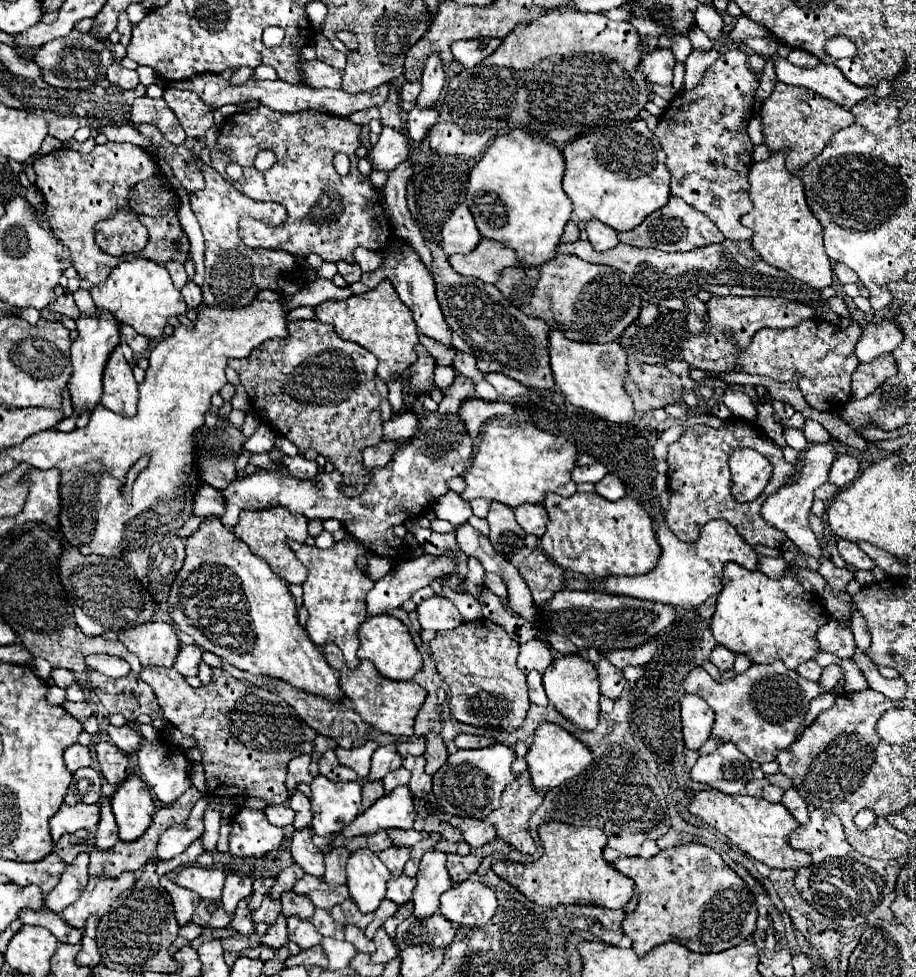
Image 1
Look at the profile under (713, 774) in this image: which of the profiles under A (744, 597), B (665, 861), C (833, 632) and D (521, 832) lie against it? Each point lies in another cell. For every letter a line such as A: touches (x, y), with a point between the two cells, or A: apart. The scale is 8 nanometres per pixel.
A: apart
B: apart
C: apart
D: apart

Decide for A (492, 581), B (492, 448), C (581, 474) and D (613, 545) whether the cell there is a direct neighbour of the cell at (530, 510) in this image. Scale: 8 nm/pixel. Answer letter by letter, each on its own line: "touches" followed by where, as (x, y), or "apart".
A: apart
B: touches (528, 503)
C: apart
D: touches (546, 520)

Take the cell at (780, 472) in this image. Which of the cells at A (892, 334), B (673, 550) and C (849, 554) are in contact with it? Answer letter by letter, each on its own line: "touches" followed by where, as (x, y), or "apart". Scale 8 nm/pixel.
A: apart
B: touches (702, 528)
C: apart

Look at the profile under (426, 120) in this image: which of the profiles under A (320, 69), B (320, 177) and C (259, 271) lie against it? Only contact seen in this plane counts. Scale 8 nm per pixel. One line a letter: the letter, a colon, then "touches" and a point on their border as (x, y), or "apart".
A: apart
B: apart
C: apart

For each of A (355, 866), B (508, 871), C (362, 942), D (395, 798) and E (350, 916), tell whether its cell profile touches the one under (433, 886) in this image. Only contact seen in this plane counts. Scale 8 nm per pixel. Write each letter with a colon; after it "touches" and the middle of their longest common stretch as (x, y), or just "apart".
A: apart
B: apart
C: apart
D: apart
E: apart

